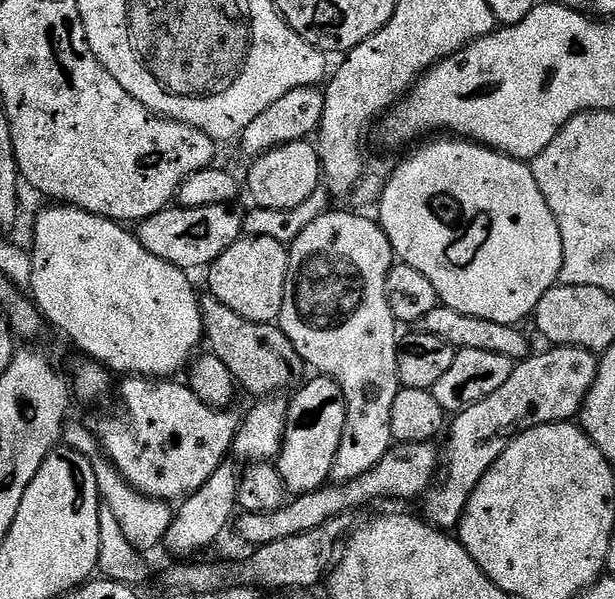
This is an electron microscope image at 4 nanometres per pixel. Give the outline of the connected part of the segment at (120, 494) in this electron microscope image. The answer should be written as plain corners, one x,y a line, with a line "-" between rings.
67,424
63,428
62,443
71,451
78,452
90,460
93,465
93,473
96,476
99,496
103,504
112,509
122,527
122,531
124,531
124,535
126,535
126,539
144,553
149,552
148,549
154,548
157,544
159,546
165,540
168,525
171,524
173,519
173,508
165,500
148,498
147,495
132,489
124,481
119,471
102,454
101,444
91,428
88,430
82,425

